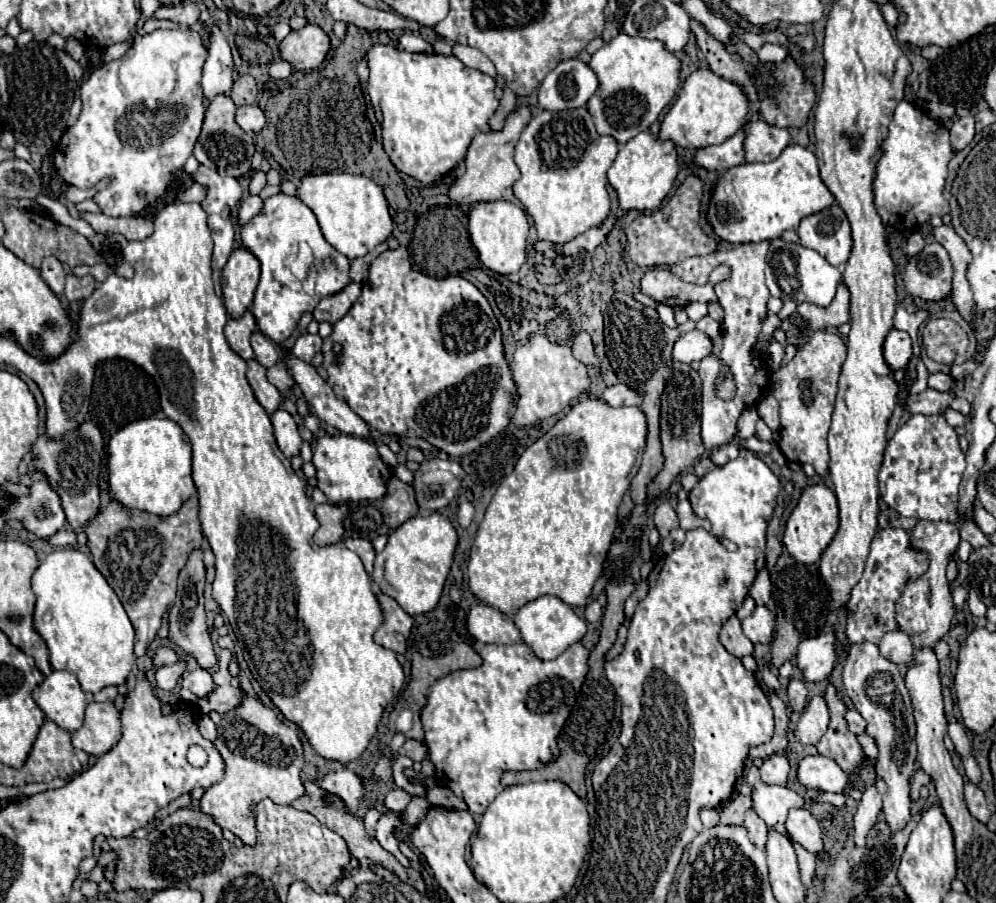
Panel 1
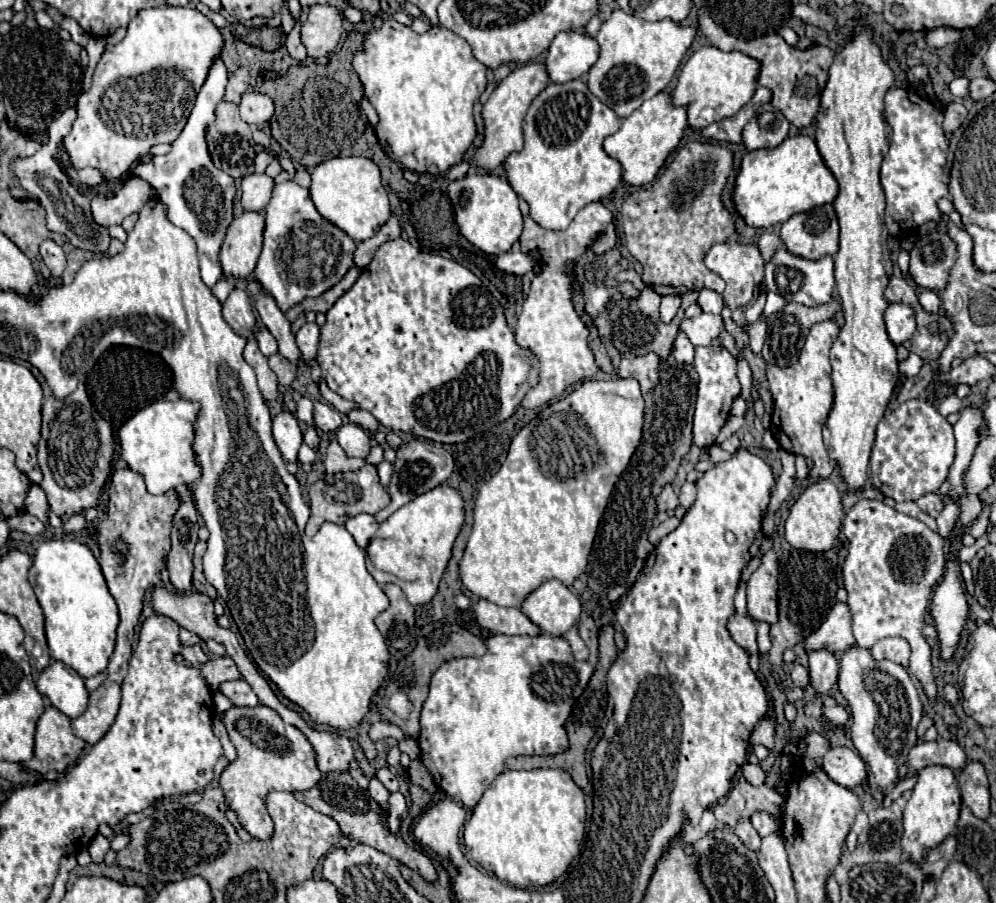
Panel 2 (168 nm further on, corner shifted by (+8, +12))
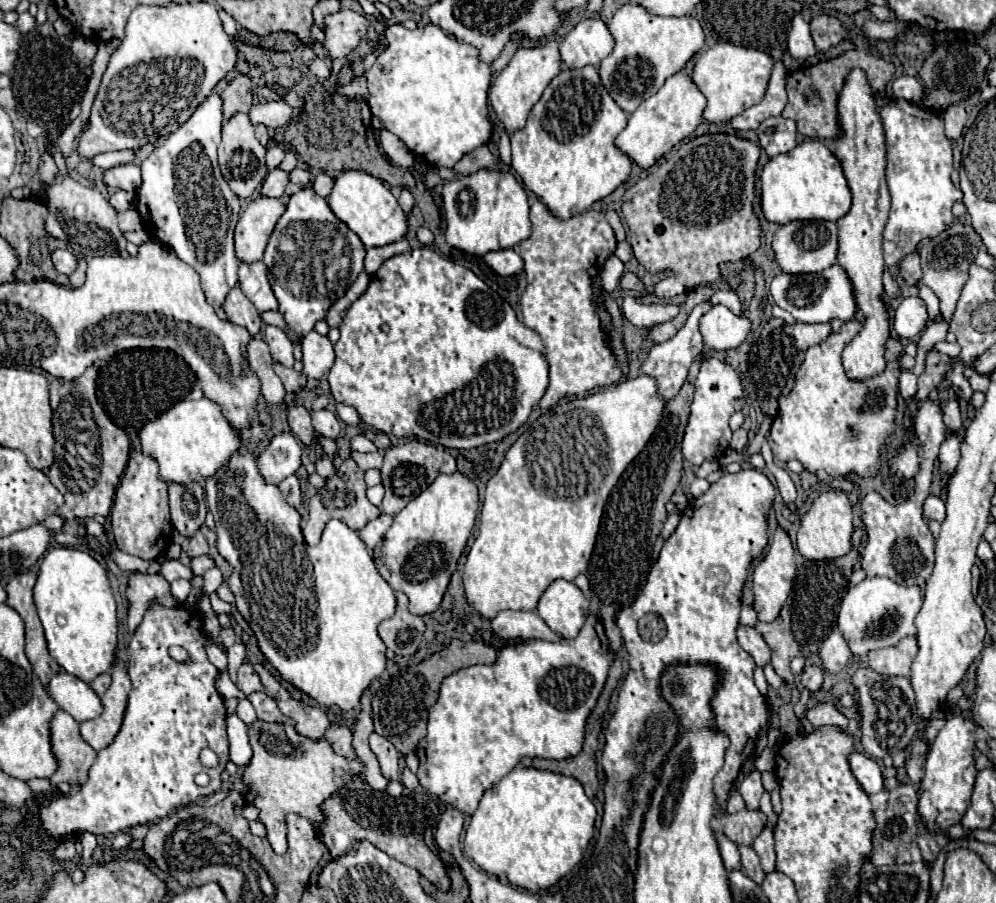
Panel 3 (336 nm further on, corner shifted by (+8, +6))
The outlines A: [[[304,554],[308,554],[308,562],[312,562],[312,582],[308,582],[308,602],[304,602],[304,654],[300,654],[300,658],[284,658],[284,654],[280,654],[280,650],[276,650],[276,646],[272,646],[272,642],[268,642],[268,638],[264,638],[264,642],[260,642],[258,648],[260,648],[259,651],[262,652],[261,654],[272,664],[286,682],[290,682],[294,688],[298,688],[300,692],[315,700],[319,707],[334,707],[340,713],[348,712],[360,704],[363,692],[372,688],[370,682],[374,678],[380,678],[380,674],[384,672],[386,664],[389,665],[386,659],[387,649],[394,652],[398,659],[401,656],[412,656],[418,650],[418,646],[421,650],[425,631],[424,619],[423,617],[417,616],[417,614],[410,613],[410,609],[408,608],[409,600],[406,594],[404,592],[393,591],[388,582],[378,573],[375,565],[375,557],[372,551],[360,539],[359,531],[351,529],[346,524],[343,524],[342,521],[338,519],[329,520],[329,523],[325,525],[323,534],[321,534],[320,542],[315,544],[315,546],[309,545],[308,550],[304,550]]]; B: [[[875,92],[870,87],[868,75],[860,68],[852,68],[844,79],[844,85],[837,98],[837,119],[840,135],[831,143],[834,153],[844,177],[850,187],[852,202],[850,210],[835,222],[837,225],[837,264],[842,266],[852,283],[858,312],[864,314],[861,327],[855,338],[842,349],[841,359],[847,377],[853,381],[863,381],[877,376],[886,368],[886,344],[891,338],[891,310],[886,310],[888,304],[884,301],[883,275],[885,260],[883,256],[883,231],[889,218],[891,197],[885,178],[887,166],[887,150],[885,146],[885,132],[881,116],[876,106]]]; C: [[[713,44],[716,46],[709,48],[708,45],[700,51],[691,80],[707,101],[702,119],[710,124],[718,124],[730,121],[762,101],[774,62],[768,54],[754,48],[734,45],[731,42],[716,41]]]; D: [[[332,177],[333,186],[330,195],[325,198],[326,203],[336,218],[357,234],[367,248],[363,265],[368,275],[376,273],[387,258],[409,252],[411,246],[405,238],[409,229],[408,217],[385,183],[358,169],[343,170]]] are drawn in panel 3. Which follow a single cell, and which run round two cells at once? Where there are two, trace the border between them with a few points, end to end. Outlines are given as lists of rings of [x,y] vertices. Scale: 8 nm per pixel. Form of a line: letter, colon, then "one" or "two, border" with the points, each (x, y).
A: two, border (395, 591), (396, 603), (393, 614), (385, 618), (376, 627), (377, 634), (386, 649)
B: one
C: one
D: two, border (404, 237), (400, 237), (385, 245), (373, 246), (367, 249)

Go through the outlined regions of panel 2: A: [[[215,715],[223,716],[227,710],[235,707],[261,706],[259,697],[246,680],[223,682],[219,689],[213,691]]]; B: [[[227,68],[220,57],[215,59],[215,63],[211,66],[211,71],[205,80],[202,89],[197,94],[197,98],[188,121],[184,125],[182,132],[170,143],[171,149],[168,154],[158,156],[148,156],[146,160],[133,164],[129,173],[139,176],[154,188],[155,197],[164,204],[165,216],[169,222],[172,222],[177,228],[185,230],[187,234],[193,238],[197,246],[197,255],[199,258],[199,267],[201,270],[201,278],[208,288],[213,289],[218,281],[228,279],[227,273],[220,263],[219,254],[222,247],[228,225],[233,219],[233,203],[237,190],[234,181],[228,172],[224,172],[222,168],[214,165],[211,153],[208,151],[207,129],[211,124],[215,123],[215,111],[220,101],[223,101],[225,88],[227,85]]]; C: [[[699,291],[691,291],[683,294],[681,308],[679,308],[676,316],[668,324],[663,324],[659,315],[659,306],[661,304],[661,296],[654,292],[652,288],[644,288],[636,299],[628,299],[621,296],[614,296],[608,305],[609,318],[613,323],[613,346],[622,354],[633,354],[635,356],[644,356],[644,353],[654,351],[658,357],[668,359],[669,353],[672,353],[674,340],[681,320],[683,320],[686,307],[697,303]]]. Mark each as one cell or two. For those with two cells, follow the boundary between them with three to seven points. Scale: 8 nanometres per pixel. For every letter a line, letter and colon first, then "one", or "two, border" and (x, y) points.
A: two, border (218, 691), (221, 691), (235, 706)
B: one
C: one

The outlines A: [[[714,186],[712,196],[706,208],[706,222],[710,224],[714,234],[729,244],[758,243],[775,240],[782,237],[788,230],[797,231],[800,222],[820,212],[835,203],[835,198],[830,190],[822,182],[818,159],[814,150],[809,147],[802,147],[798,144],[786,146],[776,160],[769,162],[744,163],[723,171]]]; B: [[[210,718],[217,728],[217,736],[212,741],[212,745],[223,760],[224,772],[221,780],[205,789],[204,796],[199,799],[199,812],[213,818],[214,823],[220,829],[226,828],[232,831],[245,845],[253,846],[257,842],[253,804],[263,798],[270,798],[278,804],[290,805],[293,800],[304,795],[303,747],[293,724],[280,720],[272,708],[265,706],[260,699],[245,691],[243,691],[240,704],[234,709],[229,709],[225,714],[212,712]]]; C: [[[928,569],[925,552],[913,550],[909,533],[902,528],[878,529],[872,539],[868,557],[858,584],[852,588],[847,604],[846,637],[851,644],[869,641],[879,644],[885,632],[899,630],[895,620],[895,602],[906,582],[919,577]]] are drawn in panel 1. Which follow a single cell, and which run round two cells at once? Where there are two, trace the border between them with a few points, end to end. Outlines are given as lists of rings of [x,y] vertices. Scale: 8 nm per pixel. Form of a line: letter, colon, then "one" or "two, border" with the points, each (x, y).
A: one
B: one
C: one

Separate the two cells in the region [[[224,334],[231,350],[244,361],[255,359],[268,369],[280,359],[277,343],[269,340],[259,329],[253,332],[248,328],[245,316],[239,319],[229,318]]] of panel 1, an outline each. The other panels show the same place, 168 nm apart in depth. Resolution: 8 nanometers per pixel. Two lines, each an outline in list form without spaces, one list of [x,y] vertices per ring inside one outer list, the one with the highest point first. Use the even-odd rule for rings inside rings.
[[[245,316],[235,319],[229,318],[224,327],[226,341],[230,345],[231,350],[244,361],[254,359],[254,351],[250,344],[250,337],[253,331],[246,325]]]
[[[259,329],[251,334],[250,344],[252,351],[254,351],[254,359],[264,368],[268,369],[270,366],[274,366],[276,361],[280,359],[277,343],[260,333]]]

